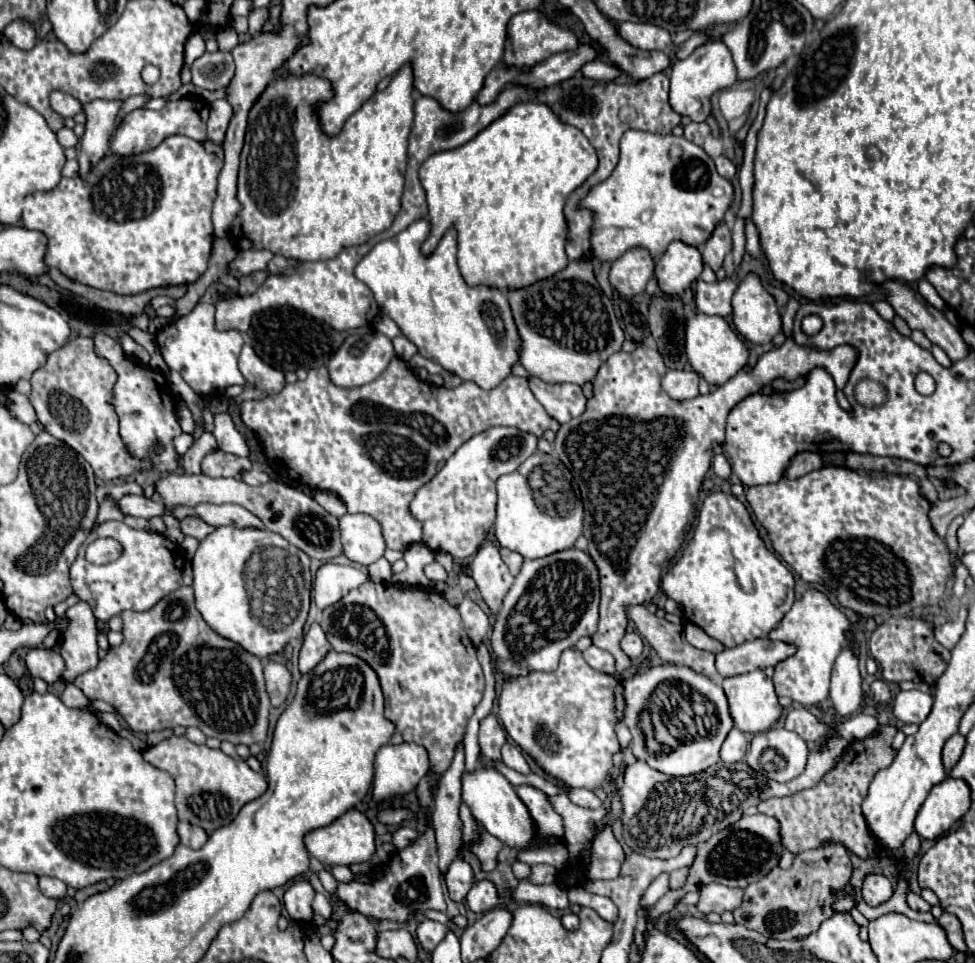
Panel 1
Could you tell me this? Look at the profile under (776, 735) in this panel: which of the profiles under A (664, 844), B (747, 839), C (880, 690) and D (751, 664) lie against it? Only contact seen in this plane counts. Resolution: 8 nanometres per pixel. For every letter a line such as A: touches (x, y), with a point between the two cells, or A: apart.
A: touches (774, 779)
B: apart
C: apart
D: apart

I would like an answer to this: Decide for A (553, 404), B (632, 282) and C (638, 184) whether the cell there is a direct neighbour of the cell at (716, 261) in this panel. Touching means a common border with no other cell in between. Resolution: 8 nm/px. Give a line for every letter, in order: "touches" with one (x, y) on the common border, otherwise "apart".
A: apart
B: apart
C: touches (711, 233)

